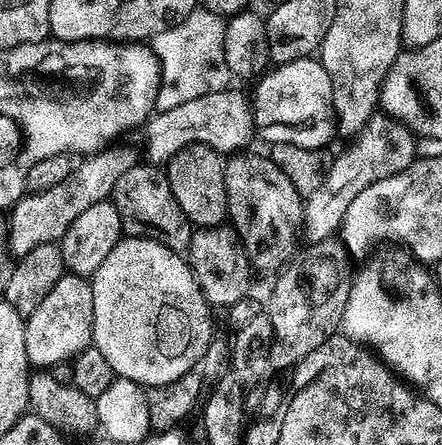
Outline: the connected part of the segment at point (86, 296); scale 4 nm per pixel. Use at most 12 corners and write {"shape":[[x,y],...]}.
{"shape":[[65,274],[27,315],[29,367],[92,345],[94,292]]}

